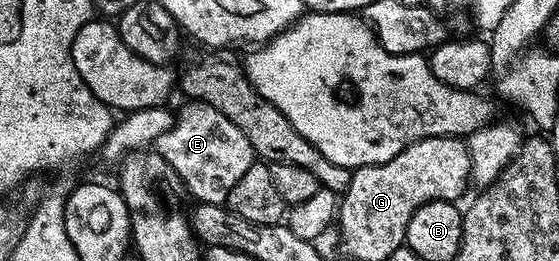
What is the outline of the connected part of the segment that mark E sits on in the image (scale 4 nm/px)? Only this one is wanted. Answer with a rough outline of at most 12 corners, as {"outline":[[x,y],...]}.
{"outline":[[184,101],[153,144],[196,203],[218,206],[257,161],[217,108]]}

